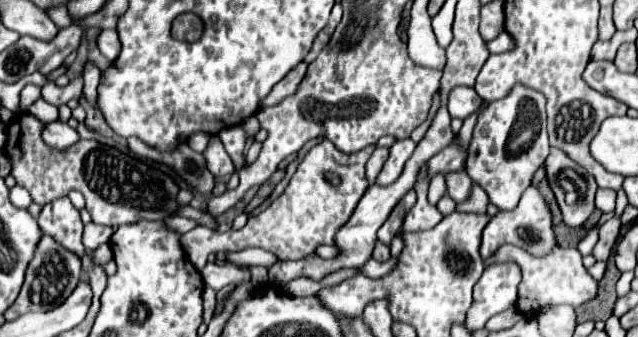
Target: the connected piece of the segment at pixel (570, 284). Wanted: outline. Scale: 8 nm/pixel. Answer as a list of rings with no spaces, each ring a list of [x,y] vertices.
[[[506,244],[492,258],[484,260],[484,268],[492,264],[508,262],[508,260],[520,264],[522,268],[522,282],[518,286],[516,308],[526,318],[532,318],[544,306],[550,306],[550,304],[572,304],[574,308],[578,308],[590,302],[592,298],[596,298],[598,294],[598,280],[592,278],[590,272],[584,268],[582,254],[578,252],[578,248],[554,248],[548,256],[538,258],[538,256],[528,256],[528,252],[524,252],[522,248]]]

